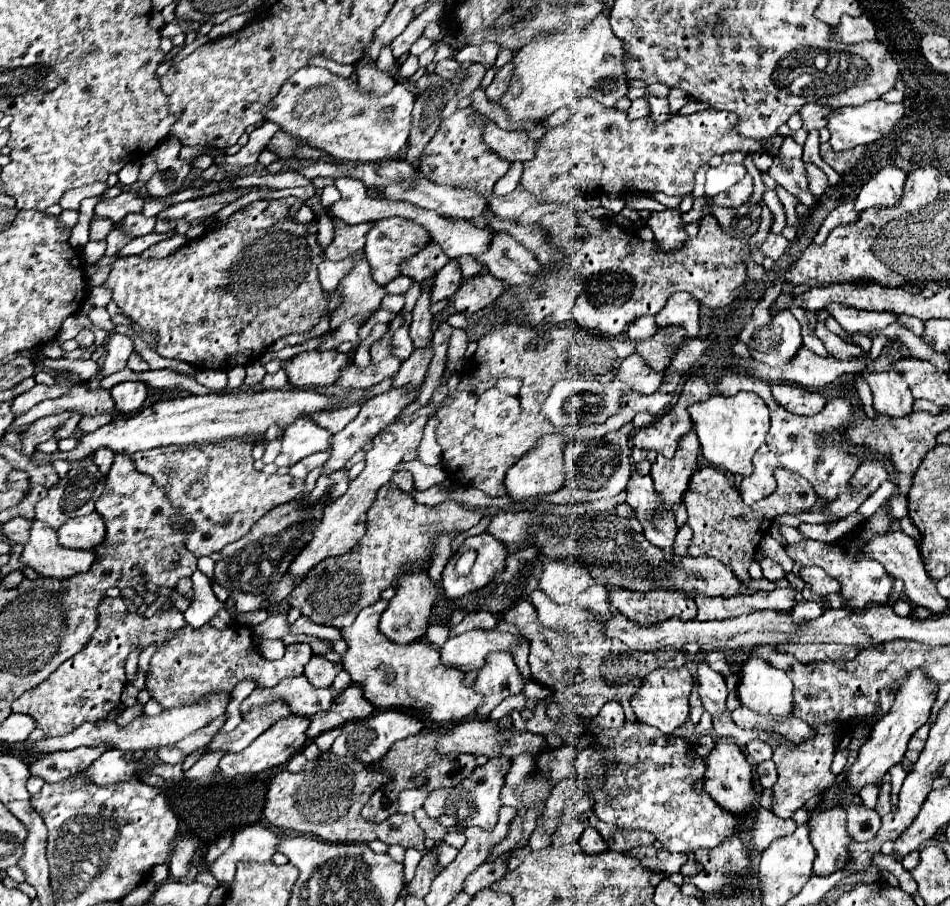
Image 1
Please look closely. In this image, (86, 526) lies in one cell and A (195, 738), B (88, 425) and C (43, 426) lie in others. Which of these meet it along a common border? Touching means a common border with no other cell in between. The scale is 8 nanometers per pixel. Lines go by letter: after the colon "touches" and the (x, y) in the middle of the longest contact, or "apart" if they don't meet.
A: apart
B: apart
C: apart

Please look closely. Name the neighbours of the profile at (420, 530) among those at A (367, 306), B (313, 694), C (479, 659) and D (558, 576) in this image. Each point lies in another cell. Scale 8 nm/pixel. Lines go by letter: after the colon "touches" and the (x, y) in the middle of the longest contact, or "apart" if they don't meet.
A: apart
B: apart
C: apart
D: apart

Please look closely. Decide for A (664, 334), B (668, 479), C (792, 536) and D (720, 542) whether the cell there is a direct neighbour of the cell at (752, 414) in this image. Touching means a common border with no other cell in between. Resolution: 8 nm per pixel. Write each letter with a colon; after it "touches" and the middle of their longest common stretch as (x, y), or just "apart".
A: apart
B: touches (699, 442)
C: apart
D: touches (720, 468)

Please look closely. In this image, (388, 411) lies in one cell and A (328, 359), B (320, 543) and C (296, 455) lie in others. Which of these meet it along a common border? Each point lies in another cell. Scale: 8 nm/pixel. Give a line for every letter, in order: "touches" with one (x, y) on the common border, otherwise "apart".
A: apart
B: touches (387, 426)
C: touches (330, 442)

